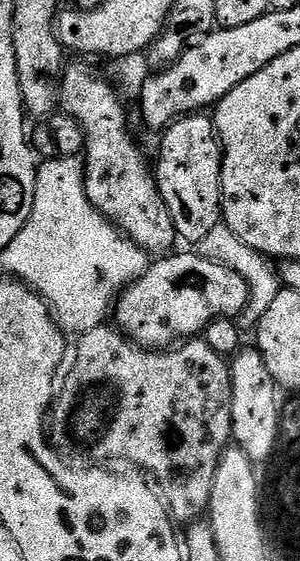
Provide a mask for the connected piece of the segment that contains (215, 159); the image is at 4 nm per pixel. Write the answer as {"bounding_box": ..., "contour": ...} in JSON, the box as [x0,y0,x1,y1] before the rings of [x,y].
{"bounding_box":[153,112,223,243],"contour":[[[202,112],[192,113],[172,121],[162,137],[159,162],[153,165],[155,185],[165,207],[169,207],[176,234],[182,240],[184,237],[187,241],[198,243],[213,227],[220,225],[223,216],[223,147],[215,132],[215,122]]]}

